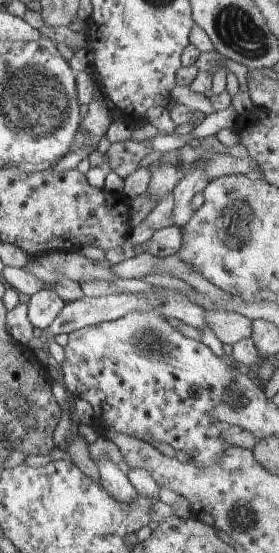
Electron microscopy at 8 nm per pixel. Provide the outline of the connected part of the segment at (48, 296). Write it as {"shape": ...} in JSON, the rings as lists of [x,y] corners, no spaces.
{"shape":[[[41,289],[27,303],[28,317],[35,328],[45,330],[59,316],[66,304],[59,295],[50,289]]]}

